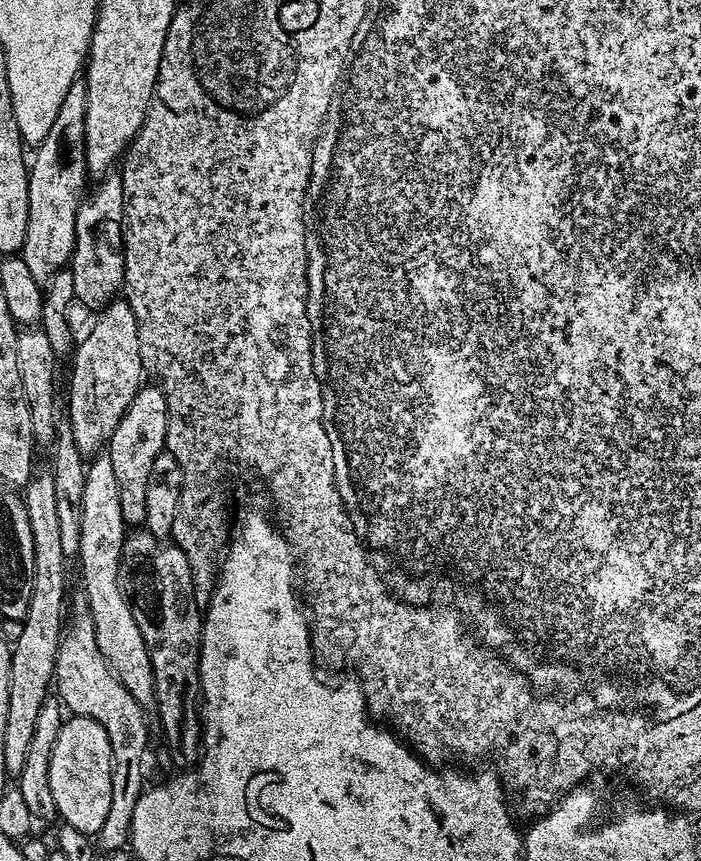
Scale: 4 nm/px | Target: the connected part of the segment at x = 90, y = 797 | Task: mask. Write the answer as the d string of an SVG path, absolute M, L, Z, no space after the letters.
M69 715L58 730L54 750L50 754L50 794L54 794L56 812L65 824L87 834L99 833L106 813L110 810L110 790L112 789L112 751L110 738L102 725L89 716Z

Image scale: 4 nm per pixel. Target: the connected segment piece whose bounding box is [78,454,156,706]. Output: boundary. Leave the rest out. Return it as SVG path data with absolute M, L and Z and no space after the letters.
M97 454L86 464L86 490L82 494L82 526L80 527L80 554L78 563L84 571L84 596L88 612L94 622L94 634L98 650L112 667L114 675L123 682L126 690L134 694L140 704L151 705L156 699L154 674L142 630L130 614L130 606L120 589L118 570L122 558L122 546L126 525L122 516L121 499L113 463L107 454Z

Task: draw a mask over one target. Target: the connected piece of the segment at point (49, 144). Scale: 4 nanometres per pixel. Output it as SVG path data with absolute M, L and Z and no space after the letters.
M82 80L72 83L66 97L62 100L58 115L50 126L46 138L35 147L33 160L31 157L28 174L28 193L30 199L30 214L27 215L26 242L20 251L20 256L40 284L47 283L49 277L60 267L65 267L72 259L77 230L77 206L82 198L80 188L86 177L85 165L85 84Z

